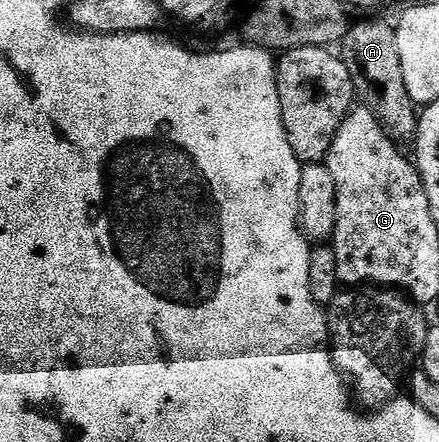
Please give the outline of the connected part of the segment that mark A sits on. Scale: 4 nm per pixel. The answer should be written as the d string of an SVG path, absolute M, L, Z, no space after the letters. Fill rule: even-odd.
M383 20L352 23L341 41L341 55L349 66L349 74L355 83L355 94L362 107L368 108L379 119L392 140L414 141L417 135L417 112L409 98L409 90L405 90L405 74L401 70L401 54L397 54L394 27Z

